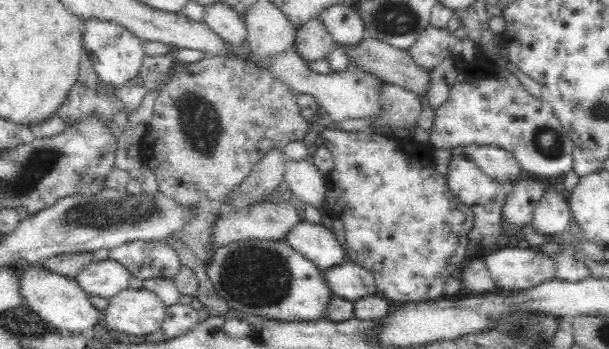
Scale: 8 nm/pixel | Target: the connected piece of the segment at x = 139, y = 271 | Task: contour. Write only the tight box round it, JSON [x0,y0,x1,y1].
[109,241,181,280]

